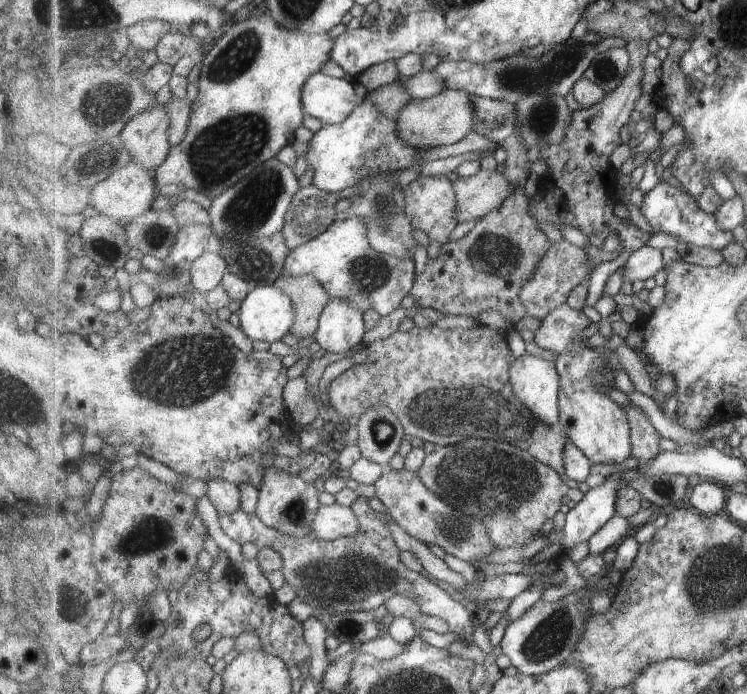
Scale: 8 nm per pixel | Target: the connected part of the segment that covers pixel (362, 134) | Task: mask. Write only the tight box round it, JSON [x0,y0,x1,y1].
[305,102,421,197]

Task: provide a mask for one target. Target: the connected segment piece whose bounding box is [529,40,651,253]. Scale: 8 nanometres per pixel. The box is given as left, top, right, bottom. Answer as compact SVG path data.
M635 40L626 44L631 54L631 68L619 86L606 93L605 98L591 106L573 111L571 122L565 130L565 140L561 144L549 144L539 152L547 165L547 172L540 178L537 194L529 212L535 220L547 224L569 224L583 233L589 244L598 249L609 235L616 234L623 246L620 250L632 253L651 240L651 232L637 230L634 224L625 224L615 216L617 169L611 164L611 152L621 143L621 130L630 123L631 112L641 98L641 80L645 72L645 58L649 56L649 41Z

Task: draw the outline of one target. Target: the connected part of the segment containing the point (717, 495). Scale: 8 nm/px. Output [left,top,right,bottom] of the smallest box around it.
[685,480,727,514]

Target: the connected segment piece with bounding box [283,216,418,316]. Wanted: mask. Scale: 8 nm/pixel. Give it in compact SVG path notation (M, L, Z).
M351 216L344 221L335 221L321 236L289 252L283 264L283 274L295 278L305 275L315 276L329 292L331 300L333 298L347 300L361 312L375 310L381 316L391 314L401 306L405 296L415 286L418 277L415 272L417 266L413 256L395 258L377 252L371 246L367 232L369 228L363 218Z

